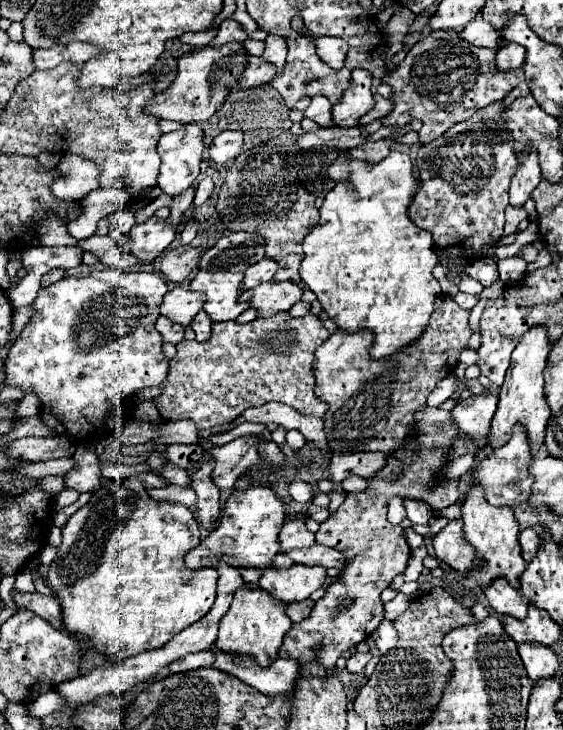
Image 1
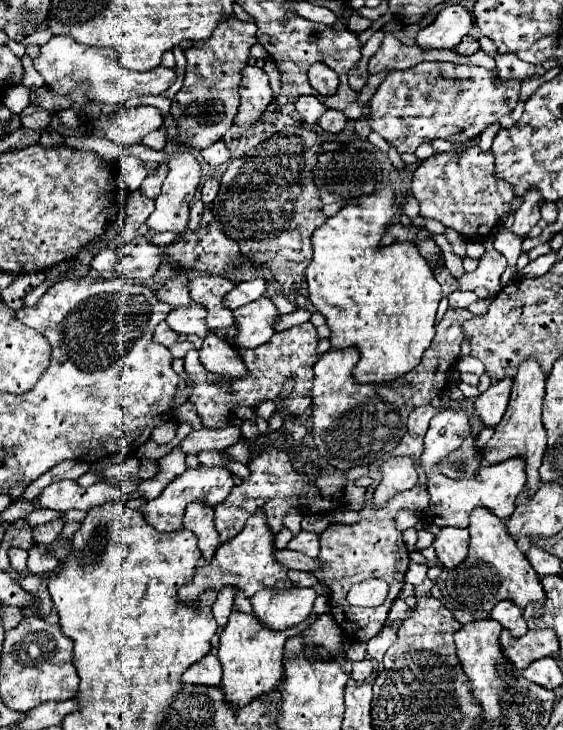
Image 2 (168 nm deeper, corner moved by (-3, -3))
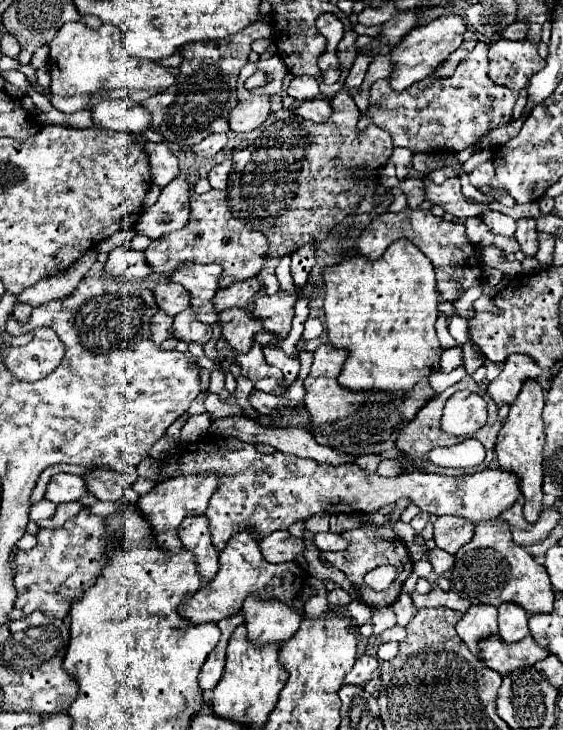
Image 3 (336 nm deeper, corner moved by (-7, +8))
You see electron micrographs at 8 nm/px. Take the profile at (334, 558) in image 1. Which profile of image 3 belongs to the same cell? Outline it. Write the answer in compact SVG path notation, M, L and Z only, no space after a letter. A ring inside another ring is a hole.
M278 530L278 532L272 532L270 536L260 540L260 550L268 562L276 564L276 562L294 560L296 556L304 554L306 548L304 548L304 542L300 538L294 538L286 530Z

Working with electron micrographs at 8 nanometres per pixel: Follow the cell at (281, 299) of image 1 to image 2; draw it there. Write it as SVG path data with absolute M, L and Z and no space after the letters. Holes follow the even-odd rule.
M260 297L258 301L252 301L240 309L232 311L234 325L238 329L234 347L236 349L254 349L262 343L268 343L274 335L274 319L278 317L278 311L274 303L266 297Z

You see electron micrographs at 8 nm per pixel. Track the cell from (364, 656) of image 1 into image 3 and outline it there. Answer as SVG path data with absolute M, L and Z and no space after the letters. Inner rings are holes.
M360 656L358 660L356 660L356 664L354 664L354 668L346 674L346 678L344 678L344 684L358 684L358 686L364 686L370 678L372 678L372 674L374 674L374 670L378 670L378 660L374 658L374 656Z

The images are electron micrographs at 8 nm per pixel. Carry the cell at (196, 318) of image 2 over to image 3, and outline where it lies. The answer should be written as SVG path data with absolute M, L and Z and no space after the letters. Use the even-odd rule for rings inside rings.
M192 306L176 314L172 336L176 336L178 340L186 340L186 342L206 344L212 338L212 326L196 320L196 316L198 316L198 308L192 308Z

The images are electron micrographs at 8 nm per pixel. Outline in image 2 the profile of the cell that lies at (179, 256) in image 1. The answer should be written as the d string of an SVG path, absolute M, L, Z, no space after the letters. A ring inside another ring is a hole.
M176 269L176 273L180 275L174 275L166 281L166 285L156 291L156 297L164 303L168 303L172 309L178 309L178 307L188 307L192 303L190 295L188 295L188 279L186 279L186 271L182 269Z

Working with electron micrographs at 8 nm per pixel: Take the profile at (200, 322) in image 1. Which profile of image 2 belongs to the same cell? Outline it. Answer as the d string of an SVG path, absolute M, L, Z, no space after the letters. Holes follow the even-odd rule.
M208 333L202 343L200 363L206 365L208 371L226 375L230 379L242 379L242 375L246 375L246 365L242 363L238 351L226 339L216 337L214 333Z

